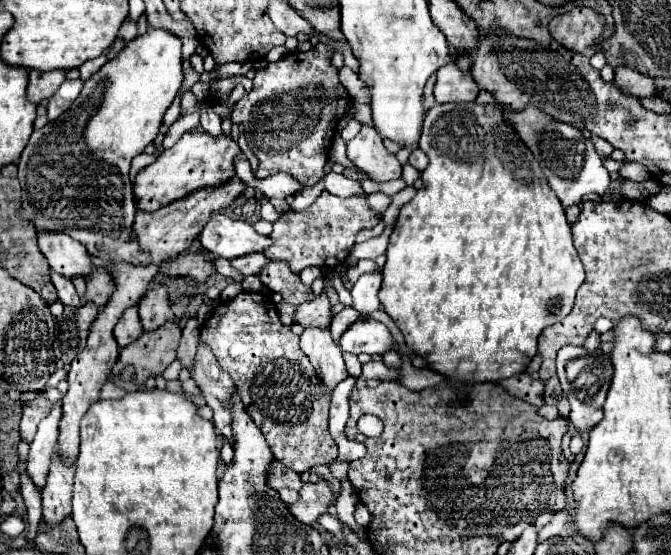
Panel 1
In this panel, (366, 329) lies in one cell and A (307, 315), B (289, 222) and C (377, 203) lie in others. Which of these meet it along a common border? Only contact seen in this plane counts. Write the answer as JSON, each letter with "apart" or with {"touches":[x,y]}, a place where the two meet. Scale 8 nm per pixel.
{"A":"apart","B":"apart","C":"apart"}

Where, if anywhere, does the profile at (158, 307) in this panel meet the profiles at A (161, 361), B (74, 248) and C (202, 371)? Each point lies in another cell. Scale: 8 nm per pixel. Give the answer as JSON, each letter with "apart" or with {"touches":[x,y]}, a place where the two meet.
{"A":{"touches":[160,326]},"B":"apart","C":"apart"}

